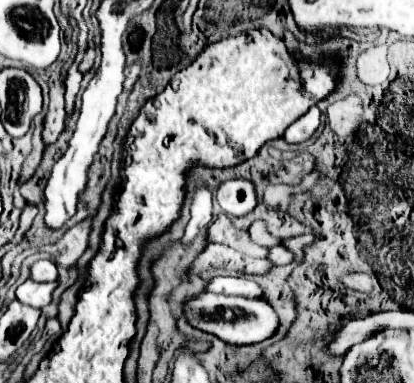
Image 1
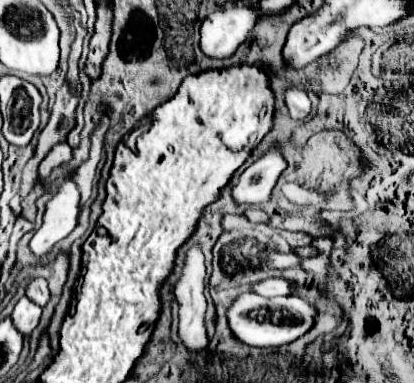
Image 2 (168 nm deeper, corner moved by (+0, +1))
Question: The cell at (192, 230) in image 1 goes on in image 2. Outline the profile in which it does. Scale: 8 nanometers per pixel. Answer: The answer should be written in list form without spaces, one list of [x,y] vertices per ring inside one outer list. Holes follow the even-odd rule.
[[[194,243],[186,251],[182,275],[174,289],[176,301],[180,305],[178,337],[190,353],[200,353],[208,347],[208,337],[204,329],[206,313],[204,275],[206,275],[204,255],[200,251],[200,243]]]

